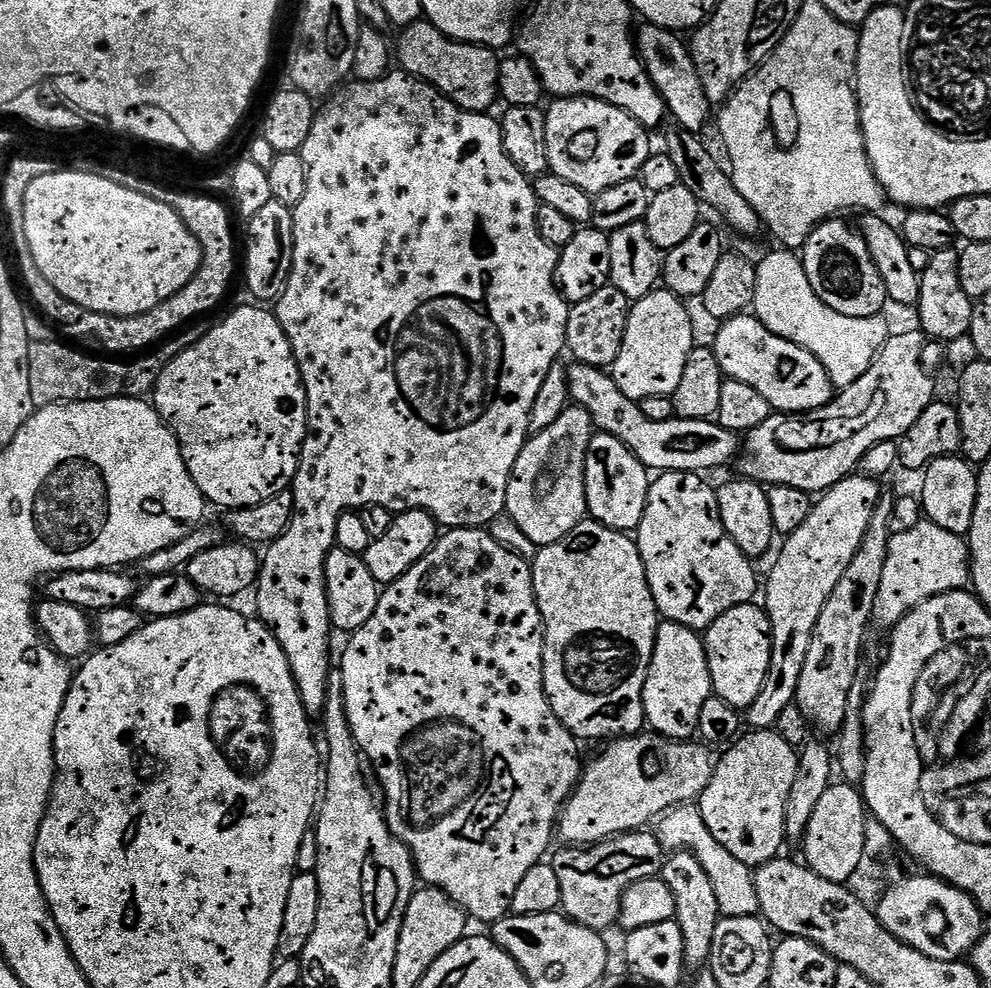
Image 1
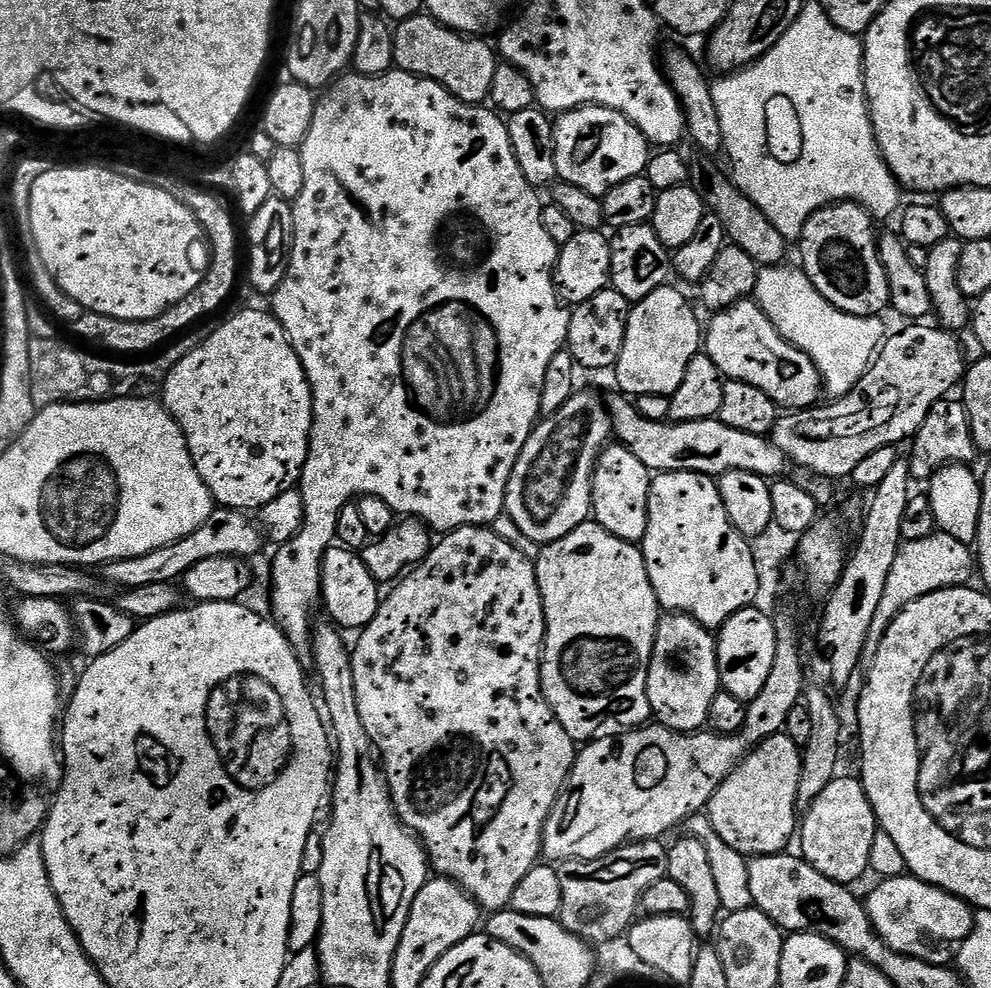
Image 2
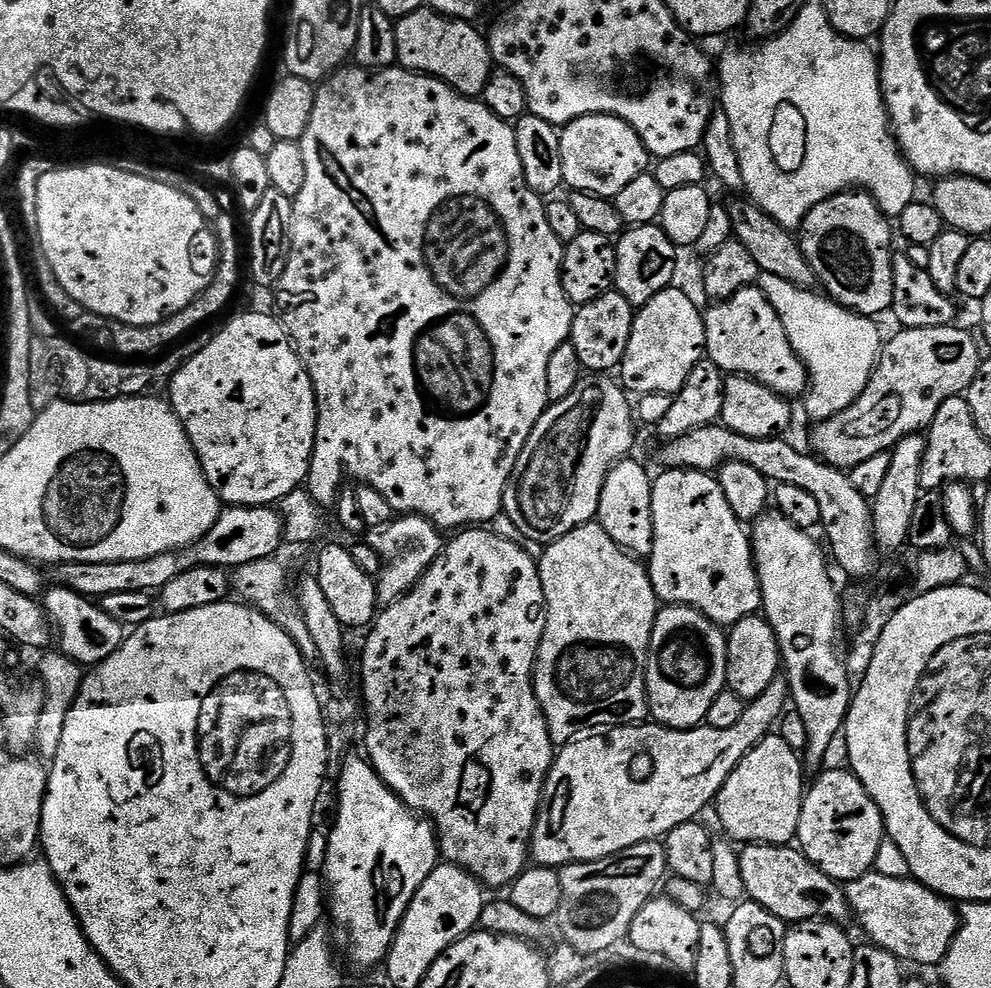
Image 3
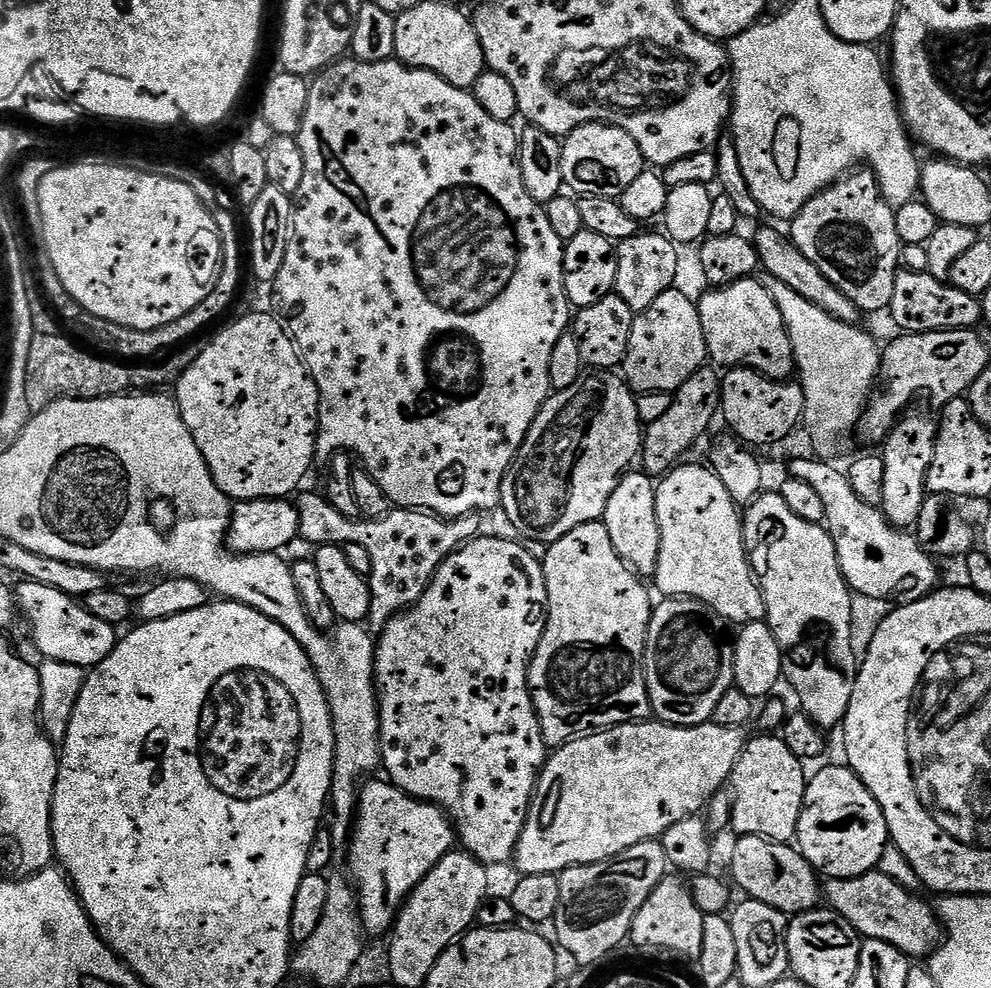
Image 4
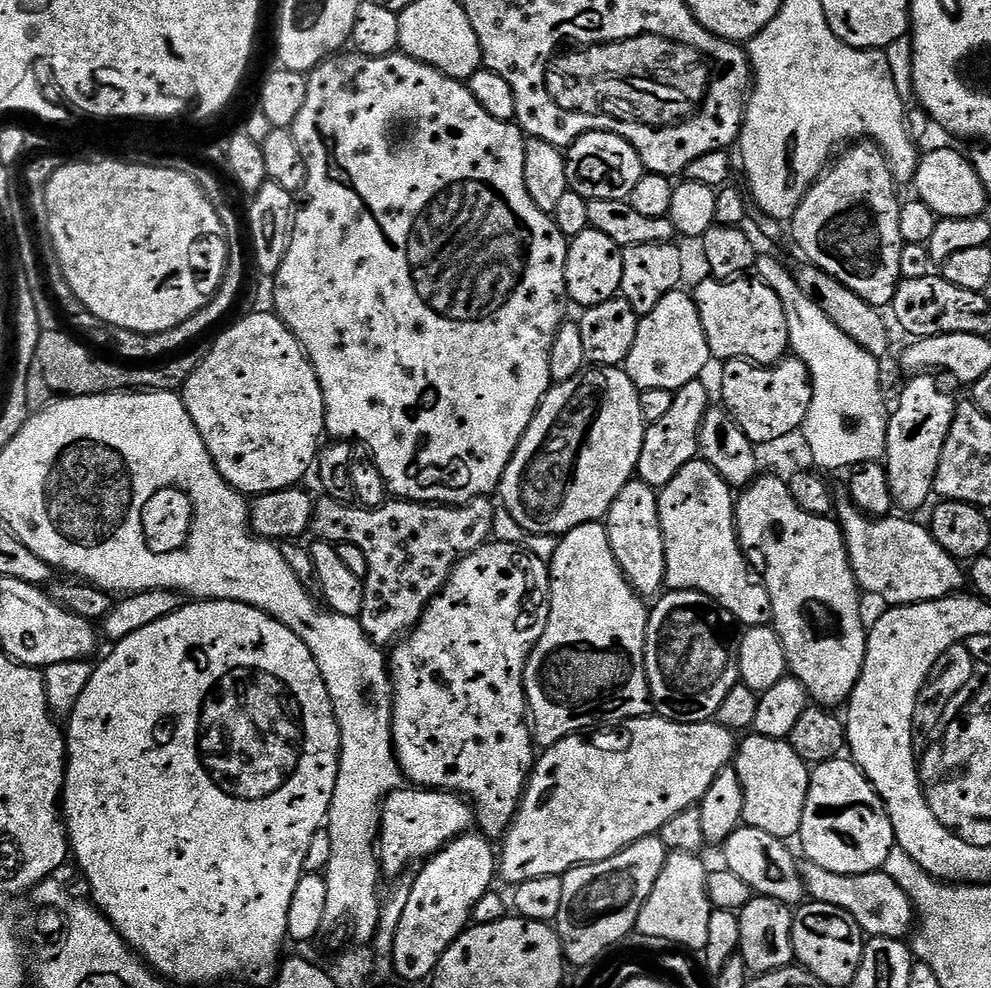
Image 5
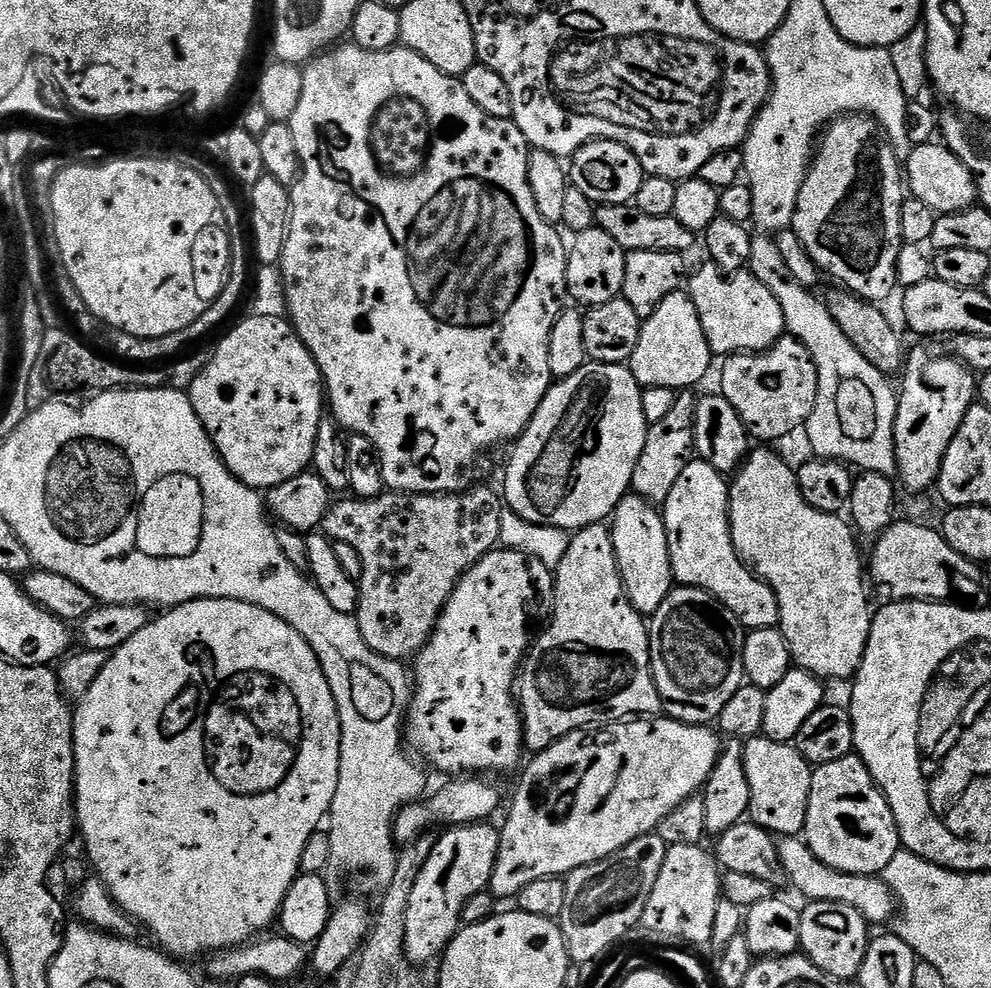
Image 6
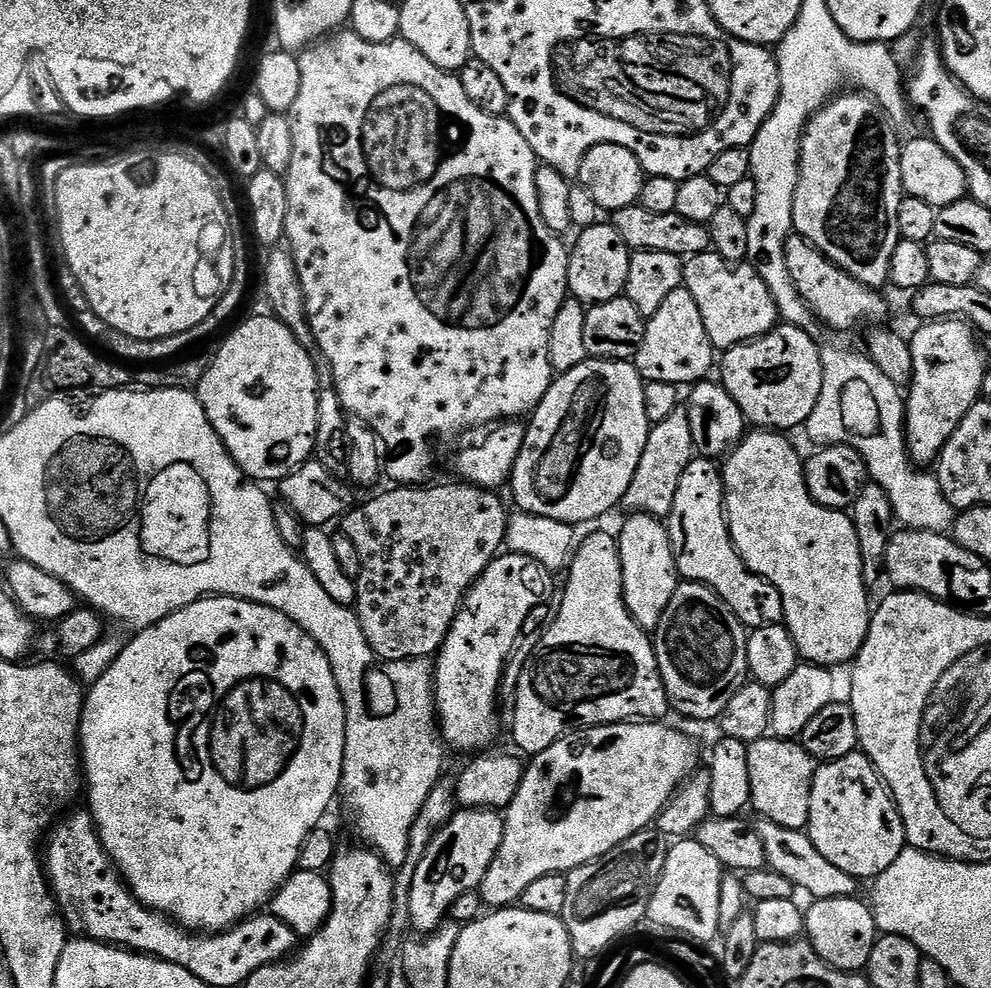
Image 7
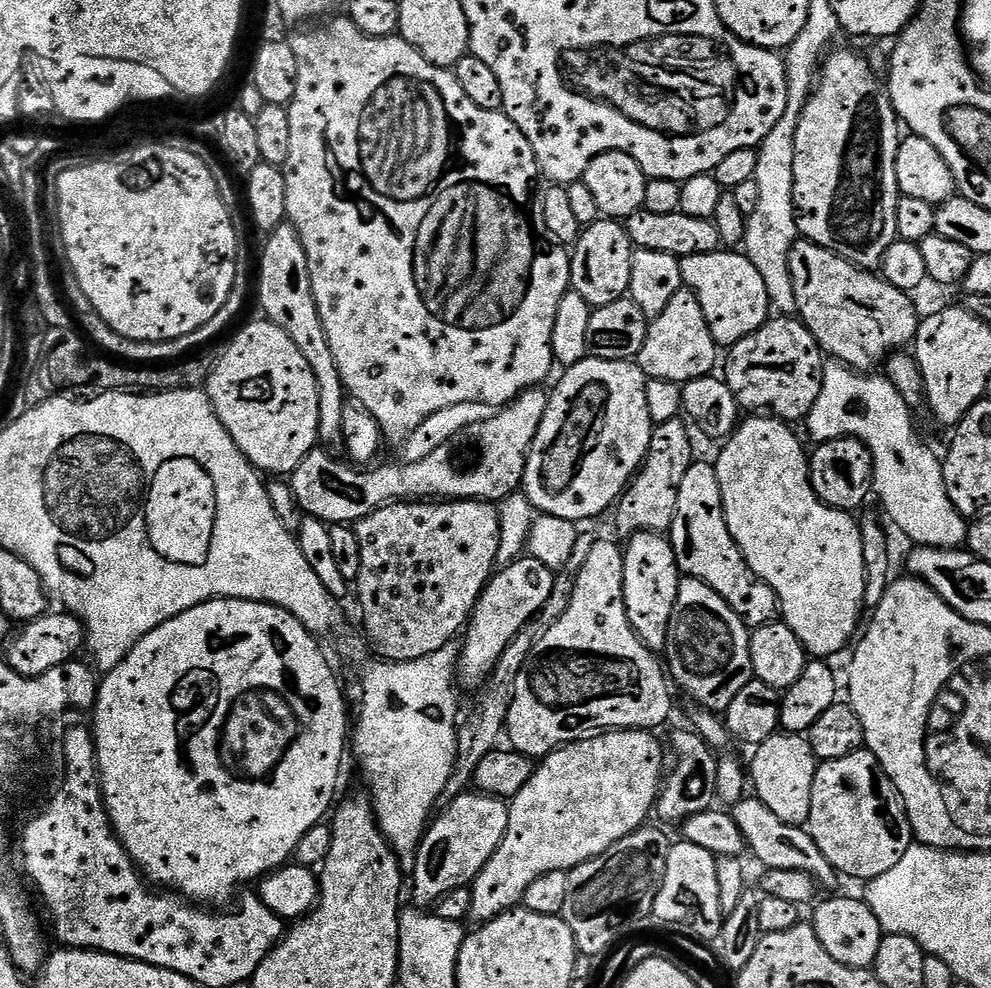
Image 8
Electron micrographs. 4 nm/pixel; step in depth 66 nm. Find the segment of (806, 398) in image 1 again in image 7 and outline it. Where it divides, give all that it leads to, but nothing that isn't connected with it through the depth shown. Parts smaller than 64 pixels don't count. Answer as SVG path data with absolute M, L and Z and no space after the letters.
M706 251L684 260L683 287L694 294L698 310L702 313L702 326L710 338L713 349L727 350L765 336L778 323L778 313L766 282L758 278L752 265L747 262L727 264L714 251Z

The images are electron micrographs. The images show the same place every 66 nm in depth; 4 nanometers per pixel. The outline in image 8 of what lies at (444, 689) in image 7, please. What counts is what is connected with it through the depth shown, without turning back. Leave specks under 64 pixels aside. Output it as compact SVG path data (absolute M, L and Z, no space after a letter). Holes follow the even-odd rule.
M525 555L511 564L503 565L493 575L480 593L480 601L463 633L460 659L458 661L458 680L468 688L483 689L488 675L494 670L498 658L502 658L502 650L510 646L514 634L526 626L526 622L550 598L550 590L556 585L557 577L553 569L538 562L533 556ZM501 571L501 572L500 572ZM468 632L468 633L467 633Z

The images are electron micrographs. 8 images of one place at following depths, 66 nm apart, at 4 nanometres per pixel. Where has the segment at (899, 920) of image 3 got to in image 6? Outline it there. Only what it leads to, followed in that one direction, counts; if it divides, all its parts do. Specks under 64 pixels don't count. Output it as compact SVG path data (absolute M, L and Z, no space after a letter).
M785 836L776 840L781 873L805 896L805 901L838 902L858 910L869 926L887 925L894 916L894 897L880 876L846 874L826 866L808 849L807 840L800 836Z

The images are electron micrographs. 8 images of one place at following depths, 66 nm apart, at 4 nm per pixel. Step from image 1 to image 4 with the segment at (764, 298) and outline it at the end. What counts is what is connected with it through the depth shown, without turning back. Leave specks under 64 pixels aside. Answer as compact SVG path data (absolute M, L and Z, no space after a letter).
M764 274L759 281L763 288L770 290L774 302L778 302L778 310L782 310L786 322L798 376L800 372L798 383L804 389L802 424L805 429L808 427L808 436L816 451L813 453L820 458L832 458L840 443L857 431L860 417L870 403L880 371L881 349L876 349L875 338L863 332L863 327L847 324L826 314L826 310L818 310L818 306L806 302L802 294L794 294L794 290L778 282L778 278Z

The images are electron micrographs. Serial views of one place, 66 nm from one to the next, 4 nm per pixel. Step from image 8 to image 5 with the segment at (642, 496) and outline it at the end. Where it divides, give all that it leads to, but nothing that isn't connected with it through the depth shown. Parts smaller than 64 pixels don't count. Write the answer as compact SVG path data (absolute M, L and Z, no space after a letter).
M703 379L694 382L686 382L676 392L674 402L670 410L659 422L647 425L644 429L644 441L642 442L642 454L638 454L638 466L636 476L651 488L657 490L665 488L691 460L697 459L700 455L700 431L702 422L706 418L709 408L713 407L714 396L708 393Z

